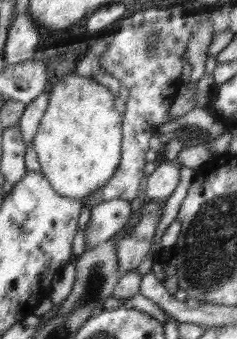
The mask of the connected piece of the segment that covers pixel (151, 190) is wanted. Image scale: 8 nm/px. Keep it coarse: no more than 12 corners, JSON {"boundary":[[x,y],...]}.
{"boundary":[[159,160],[145,177],[147,200],[166,200],[180,181],[177,162]]}

